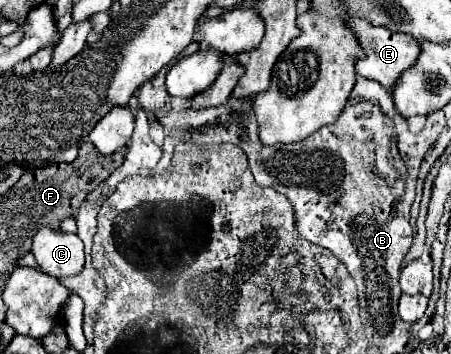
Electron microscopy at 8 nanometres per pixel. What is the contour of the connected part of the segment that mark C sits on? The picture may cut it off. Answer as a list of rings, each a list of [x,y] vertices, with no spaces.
[[[44,226],[36,232],[32,254],[42,272],[62,278],[72,276],[82,270],[84,264],[84,244],[76,234],[54,230]]]

